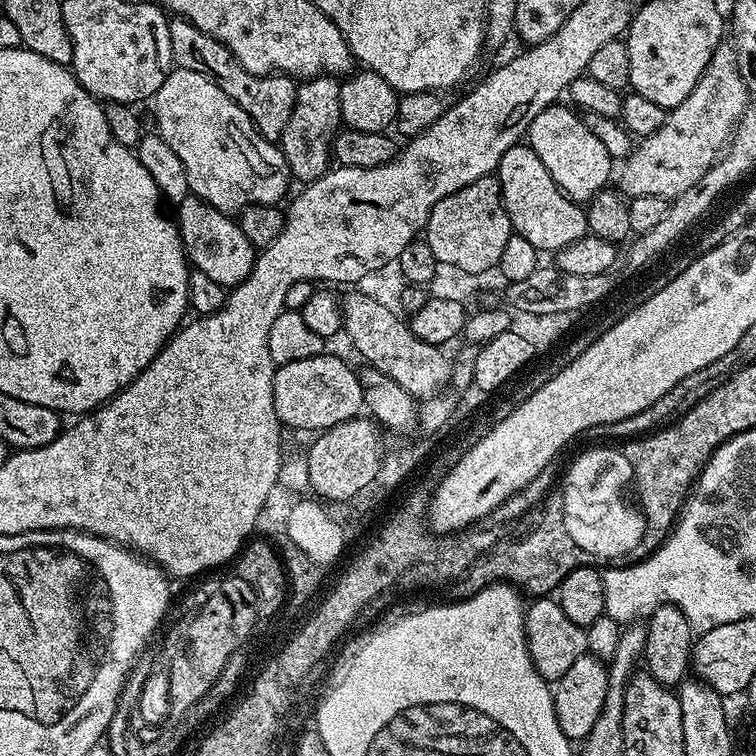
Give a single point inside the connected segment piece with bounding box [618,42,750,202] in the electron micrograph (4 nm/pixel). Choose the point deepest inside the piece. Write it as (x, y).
(694, 134)

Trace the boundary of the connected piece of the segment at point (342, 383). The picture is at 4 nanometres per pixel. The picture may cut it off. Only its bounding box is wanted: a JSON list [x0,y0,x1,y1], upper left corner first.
[274,354,365,434]

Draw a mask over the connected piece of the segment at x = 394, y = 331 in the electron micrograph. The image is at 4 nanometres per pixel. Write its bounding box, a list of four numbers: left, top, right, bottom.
[342,290,454,398]

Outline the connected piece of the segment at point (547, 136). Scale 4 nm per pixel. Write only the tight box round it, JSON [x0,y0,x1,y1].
[526,103,614,202]

